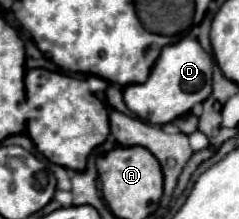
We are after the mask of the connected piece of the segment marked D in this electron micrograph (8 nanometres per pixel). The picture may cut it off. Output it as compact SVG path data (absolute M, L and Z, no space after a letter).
M183 38L161 50L145 84L131 84L123 90L127 108L145 122L165 124L177 120L211 96L211 58L195 38Z

